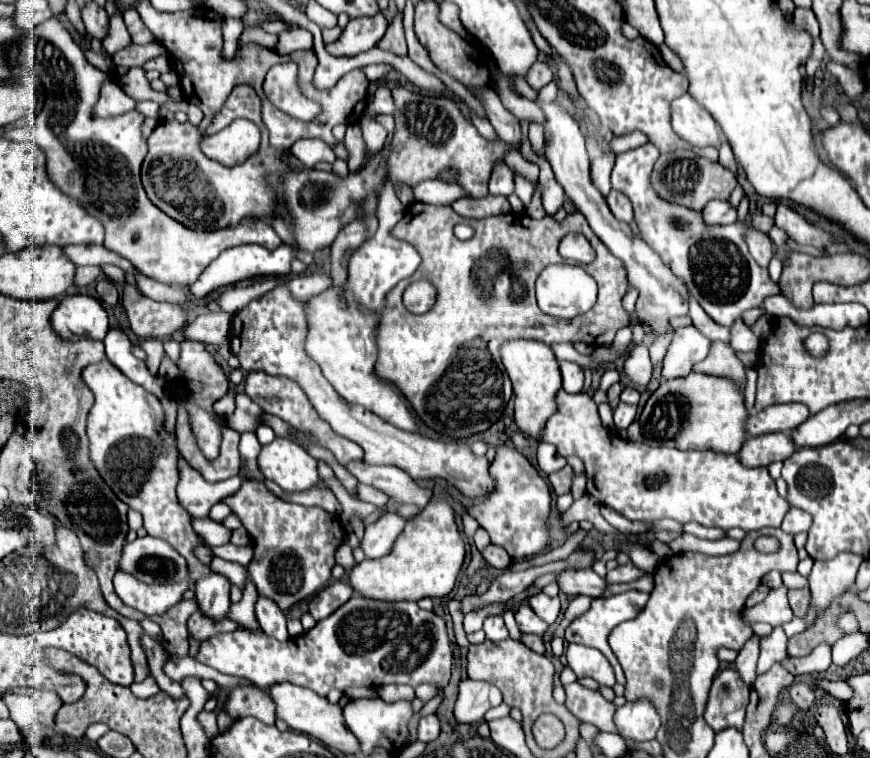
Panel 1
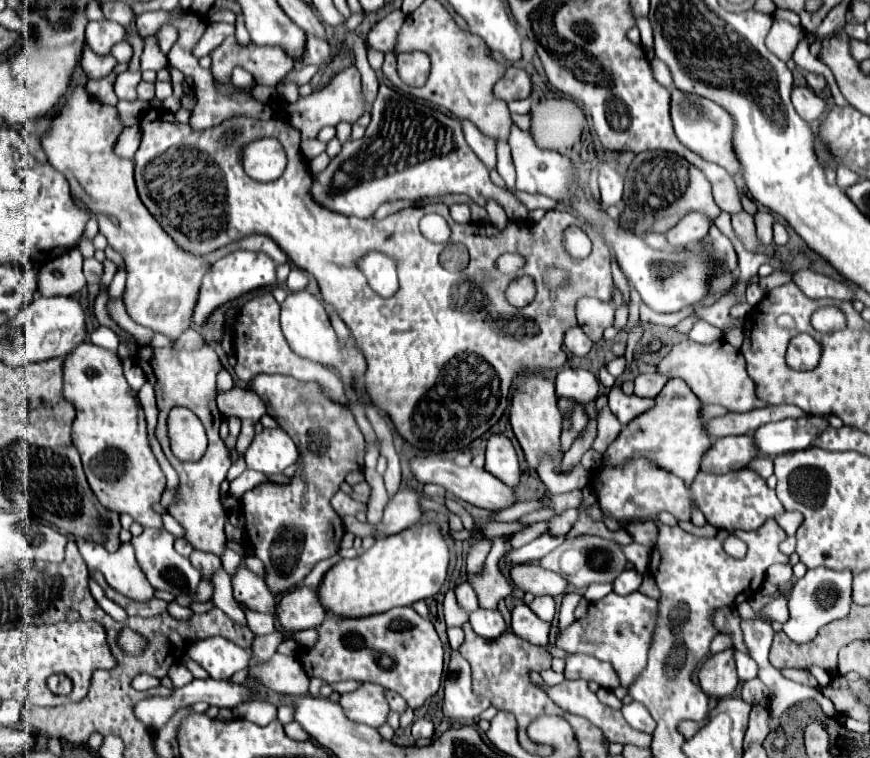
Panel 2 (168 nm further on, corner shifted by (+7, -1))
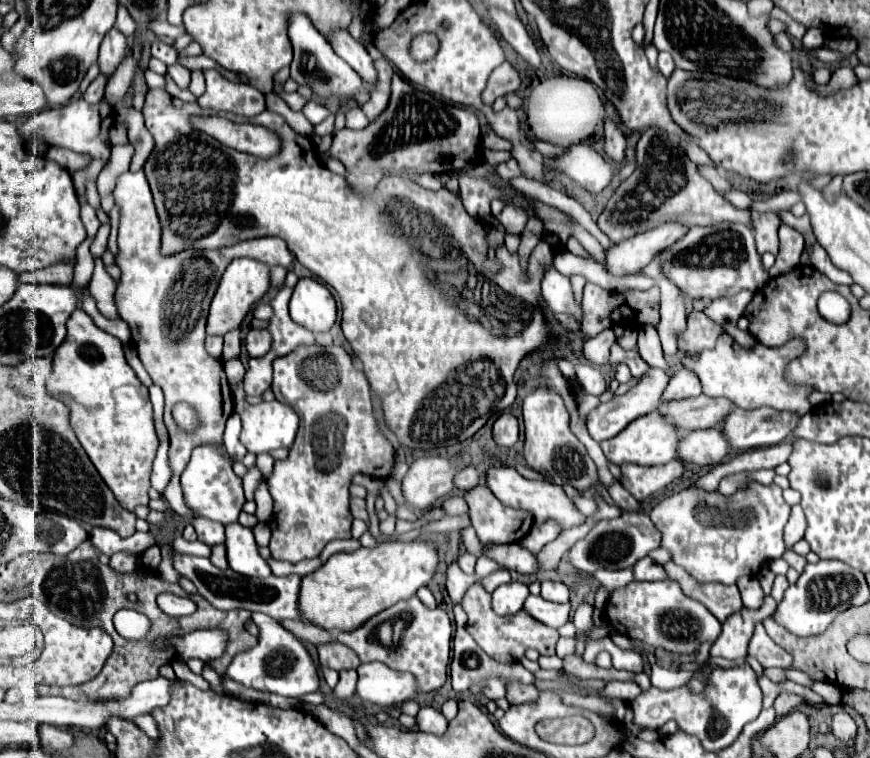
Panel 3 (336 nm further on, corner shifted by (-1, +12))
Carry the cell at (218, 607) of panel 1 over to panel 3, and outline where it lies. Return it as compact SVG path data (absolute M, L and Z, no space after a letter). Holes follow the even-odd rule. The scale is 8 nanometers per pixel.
M193 516L189 520L199 536L201 542L209 544L209 546L215 546L215 544L223 544L225 542L225 528L223 524L215 522L215 520L209 520L209 518L203 518L203 516Z

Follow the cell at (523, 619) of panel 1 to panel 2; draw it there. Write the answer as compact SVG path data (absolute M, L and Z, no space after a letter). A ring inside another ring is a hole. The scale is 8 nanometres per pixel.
M525 603L515 605L511 611L513 617L513 633L517 633L521 639L537 645L547 645L549 637L549 623L541 621Z

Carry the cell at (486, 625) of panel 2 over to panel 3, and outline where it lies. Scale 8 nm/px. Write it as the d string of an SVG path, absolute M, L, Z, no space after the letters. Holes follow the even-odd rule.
M507 582L501 584L491 596L493 596L493 610L499 616L509 616L523 608L525 598L529 596L529 588L527 584L521 582Z

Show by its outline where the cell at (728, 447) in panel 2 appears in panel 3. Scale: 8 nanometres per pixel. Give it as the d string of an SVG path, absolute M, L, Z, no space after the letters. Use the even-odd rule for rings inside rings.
M707 428L695 430L679 440L679 460L693 462L699 466L719 464L729 452L729 442L721 434L721 430Z

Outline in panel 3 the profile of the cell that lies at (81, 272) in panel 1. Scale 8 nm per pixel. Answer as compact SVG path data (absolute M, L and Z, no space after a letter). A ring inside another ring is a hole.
M65 264L49 266L39 272L23 272L19 274L19 284L31 282L31 284L57 284L57 286L69 286L73 280L73 268Z

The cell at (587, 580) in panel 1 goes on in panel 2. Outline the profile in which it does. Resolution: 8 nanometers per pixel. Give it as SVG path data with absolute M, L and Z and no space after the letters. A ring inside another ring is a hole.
M515 565L511 569L511 581L515 587L521 587L523 591L537 595L565 595L567 593L567 579L561 575L555 575L553 571L547 571L539 565Z

